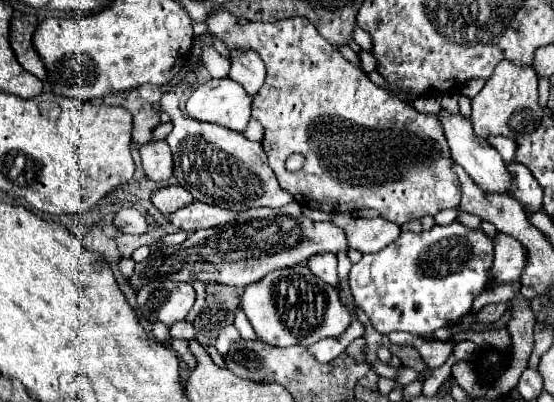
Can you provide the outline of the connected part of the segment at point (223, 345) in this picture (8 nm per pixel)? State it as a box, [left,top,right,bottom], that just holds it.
[215,325,239,355]

